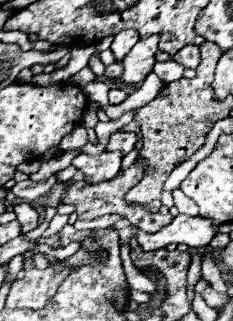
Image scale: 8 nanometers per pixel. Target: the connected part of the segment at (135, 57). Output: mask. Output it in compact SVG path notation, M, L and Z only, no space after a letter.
M150 36L146 40L140 40L132 46L130 54L122 60L124 72L120 76L120 82L124 84L140 84L144 78L152 72L154 66L154 54L158 52L158 36Z

